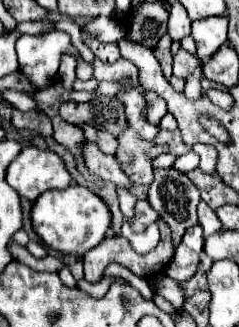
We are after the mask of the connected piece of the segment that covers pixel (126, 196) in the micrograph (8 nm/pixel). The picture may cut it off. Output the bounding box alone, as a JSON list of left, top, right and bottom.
[116,189,136,217]

